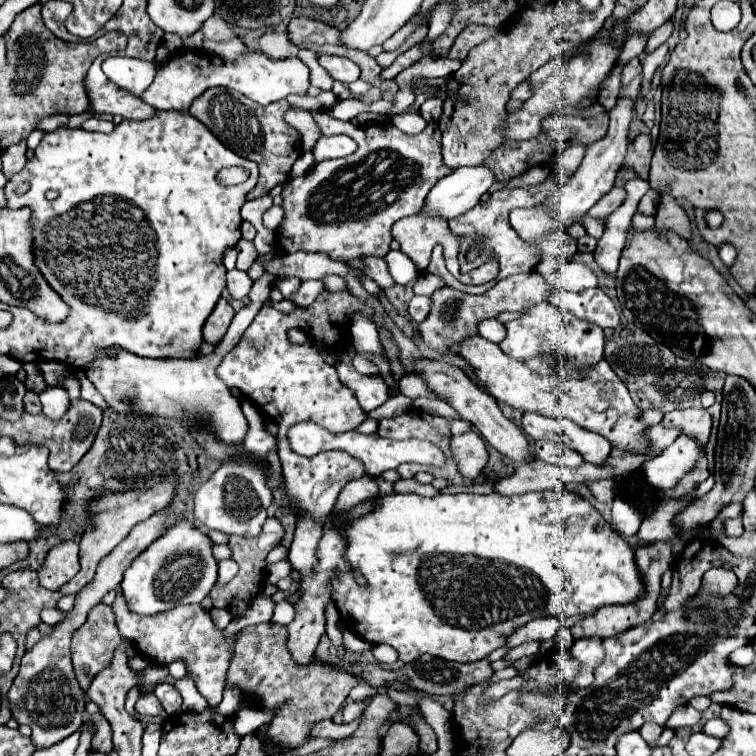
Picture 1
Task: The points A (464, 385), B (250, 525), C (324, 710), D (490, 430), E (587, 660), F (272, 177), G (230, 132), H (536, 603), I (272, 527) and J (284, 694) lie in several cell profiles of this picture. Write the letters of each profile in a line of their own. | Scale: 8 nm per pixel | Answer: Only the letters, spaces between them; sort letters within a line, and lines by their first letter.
A D
B
C J
E
F G
H
I

